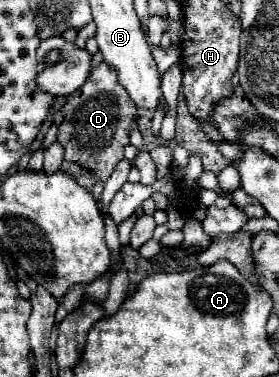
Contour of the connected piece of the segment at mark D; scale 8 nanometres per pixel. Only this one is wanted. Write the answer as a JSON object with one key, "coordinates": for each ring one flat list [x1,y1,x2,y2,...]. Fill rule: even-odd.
{"coordinates":[[107,63,97,65,91,71,91,81,65,99,67,101,61,107,63,123,57,131,57,141,65,149,65,161,89,169,99,181,107,181,117,163,125,159,123,151,129,145,129,133,139,119,135,103,117,81,117,71]]}

